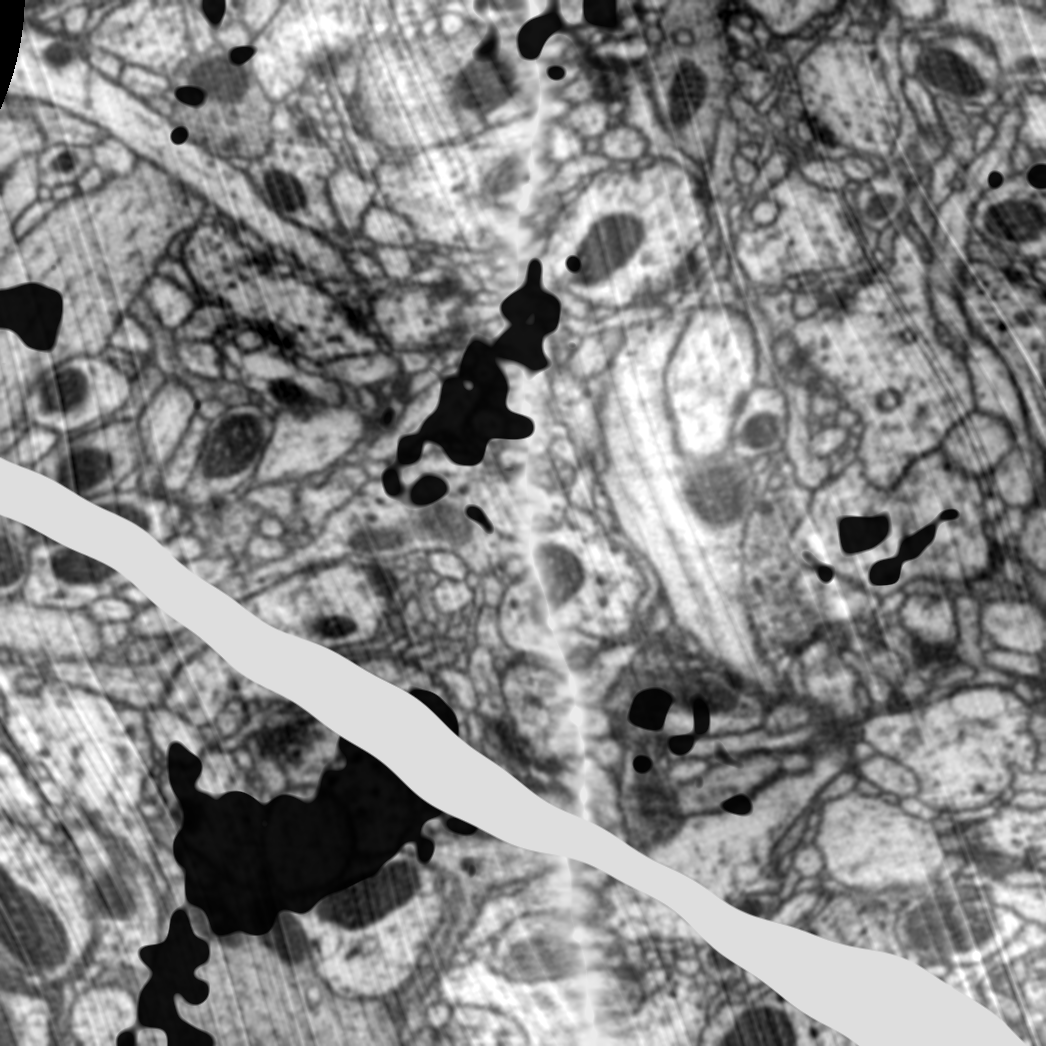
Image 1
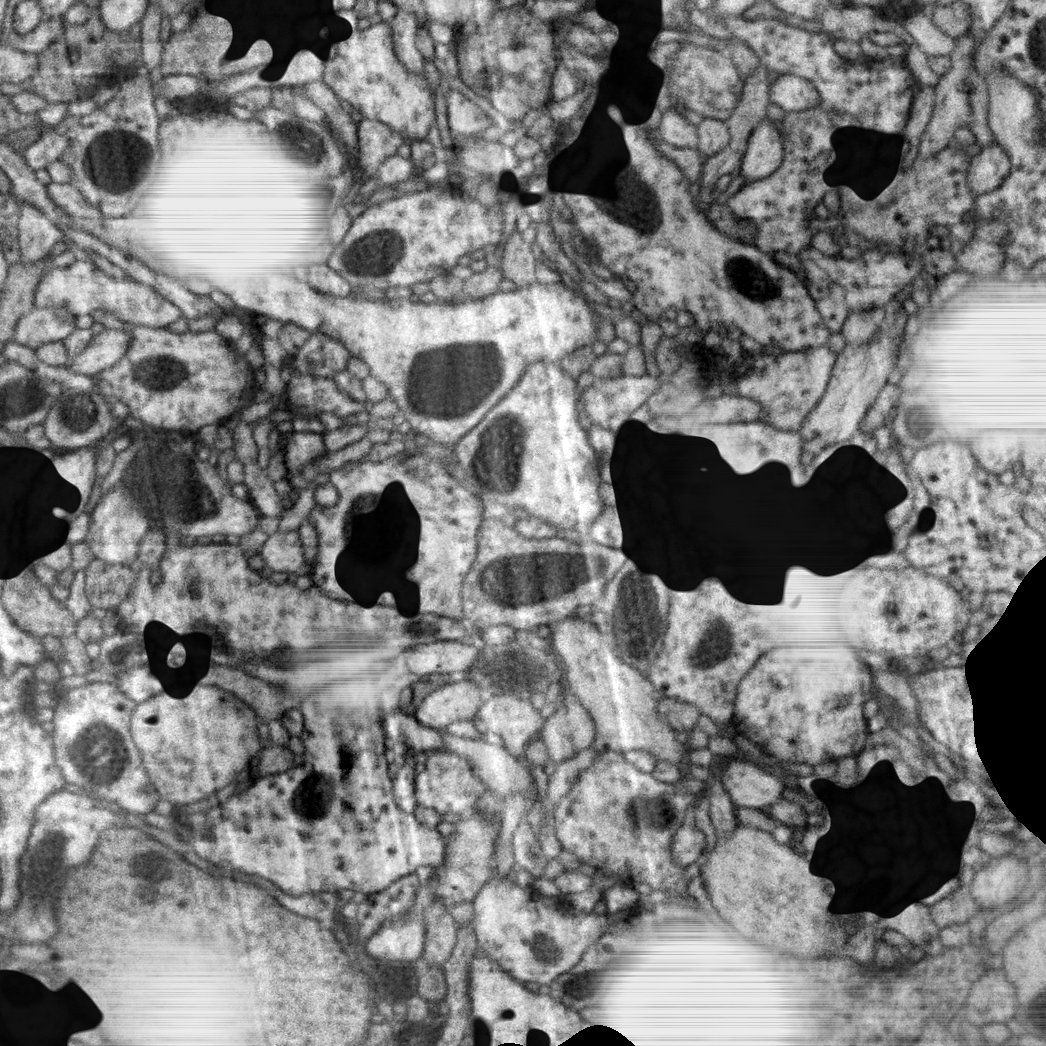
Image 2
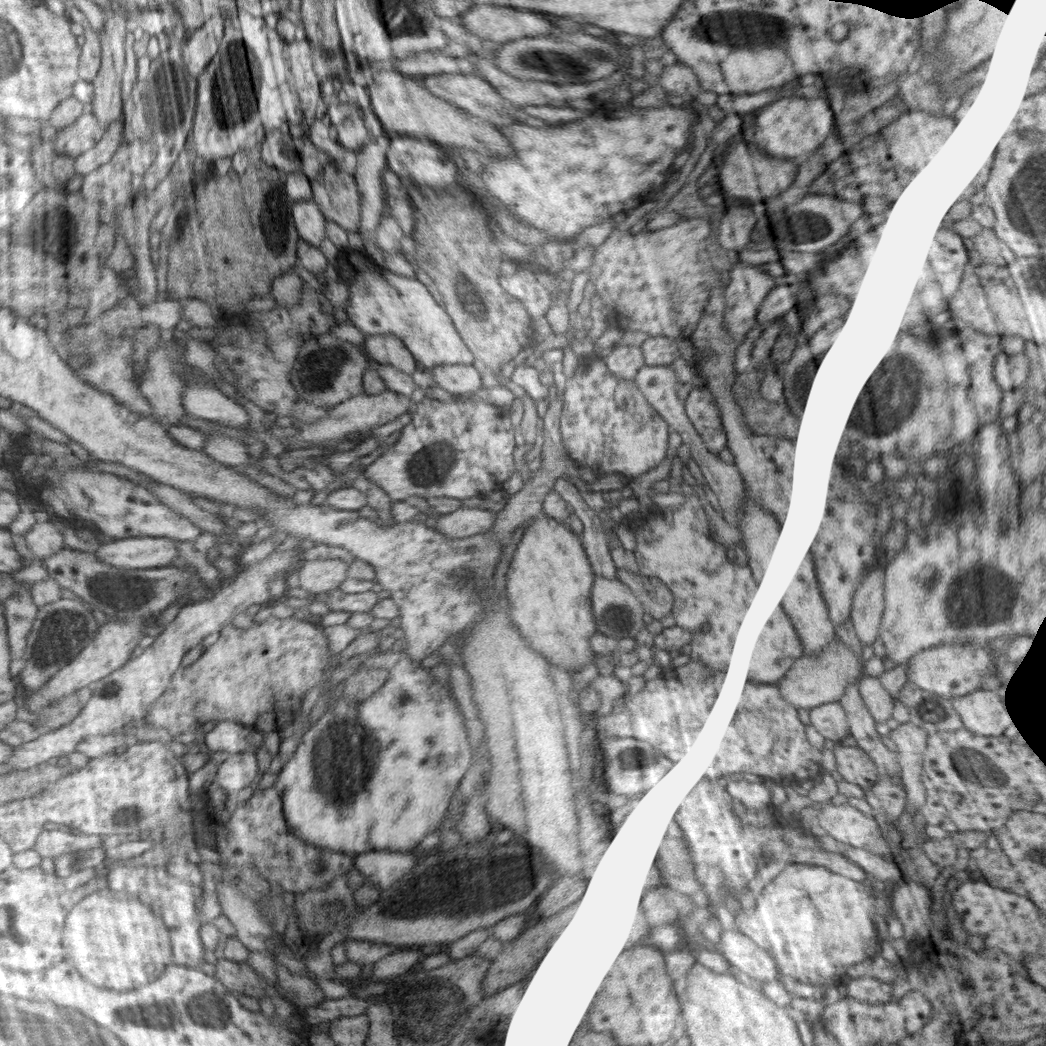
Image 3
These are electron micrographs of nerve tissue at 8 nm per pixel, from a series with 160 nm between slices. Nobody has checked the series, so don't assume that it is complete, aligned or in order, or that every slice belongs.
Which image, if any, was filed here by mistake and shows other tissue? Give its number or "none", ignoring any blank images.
none

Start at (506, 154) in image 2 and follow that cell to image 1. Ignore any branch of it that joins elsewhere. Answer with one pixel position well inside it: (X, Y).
(622, 143)

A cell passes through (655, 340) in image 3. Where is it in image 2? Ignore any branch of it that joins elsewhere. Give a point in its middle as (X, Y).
(714, 135)

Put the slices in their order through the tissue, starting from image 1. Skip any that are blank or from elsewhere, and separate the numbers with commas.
1, 3, 2

